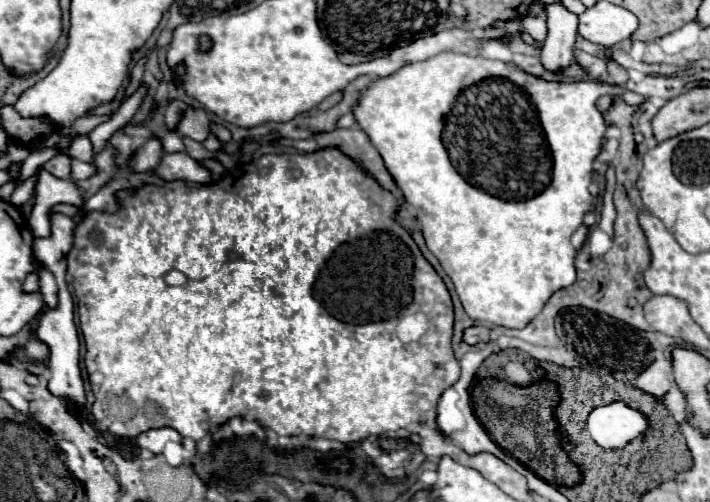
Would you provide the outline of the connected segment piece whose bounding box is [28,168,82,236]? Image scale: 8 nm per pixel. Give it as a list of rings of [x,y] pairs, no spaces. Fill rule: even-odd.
[[[38,168],[36,176],[38,176],[38,182],[34,186],[34,206],[28,222],[34,236],[48,236],[50,234],[48,214],[52,206],[60,202],[82,206],[82,194],[74,182],[60,180],[44,168]]]

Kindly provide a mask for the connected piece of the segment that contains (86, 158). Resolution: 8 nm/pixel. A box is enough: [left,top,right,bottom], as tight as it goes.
[68,136,94,162]

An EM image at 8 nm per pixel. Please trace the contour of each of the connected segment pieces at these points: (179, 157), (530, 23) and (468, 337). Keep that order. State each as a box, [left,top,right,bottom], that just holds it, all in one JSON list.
[[156,152,212,184],[524,18,547,43],[464,326,490,346]]

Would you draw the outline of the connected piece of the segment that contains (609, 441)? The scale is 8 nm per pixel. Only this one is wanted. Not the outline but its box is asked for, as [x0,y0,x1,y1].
[586,402,652,448]

